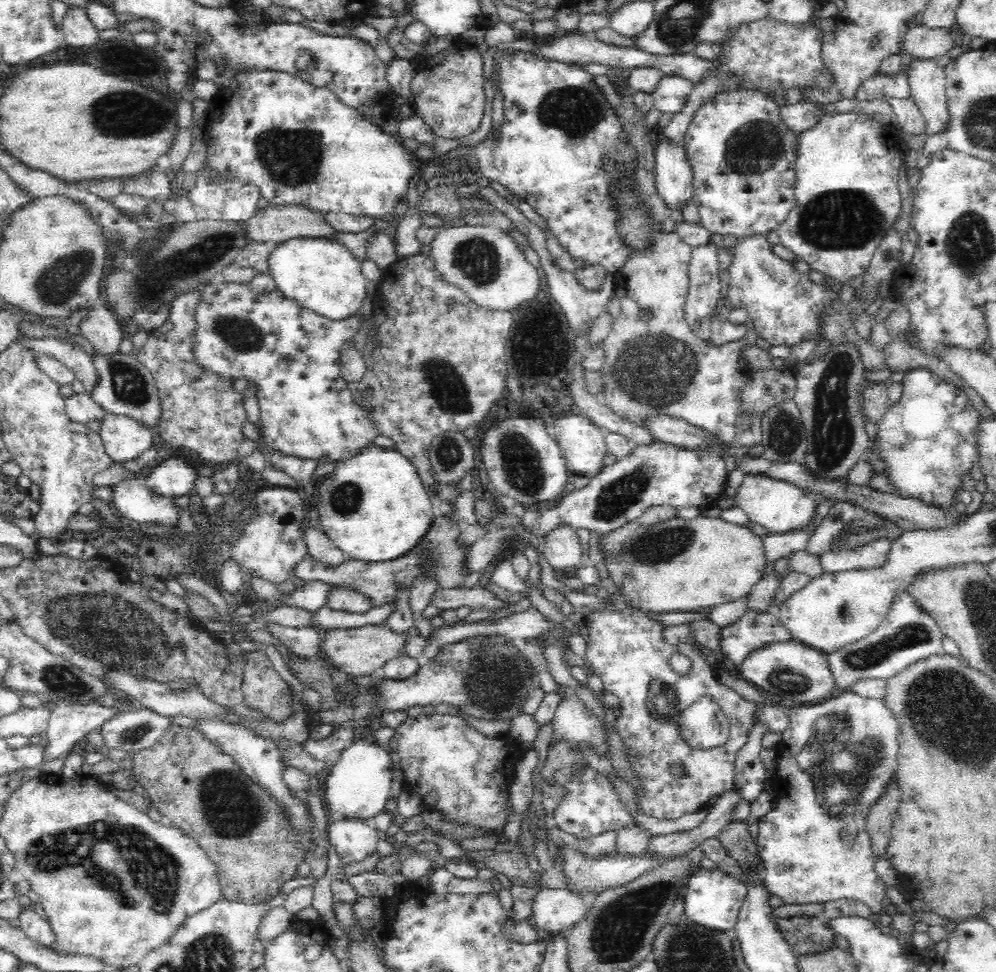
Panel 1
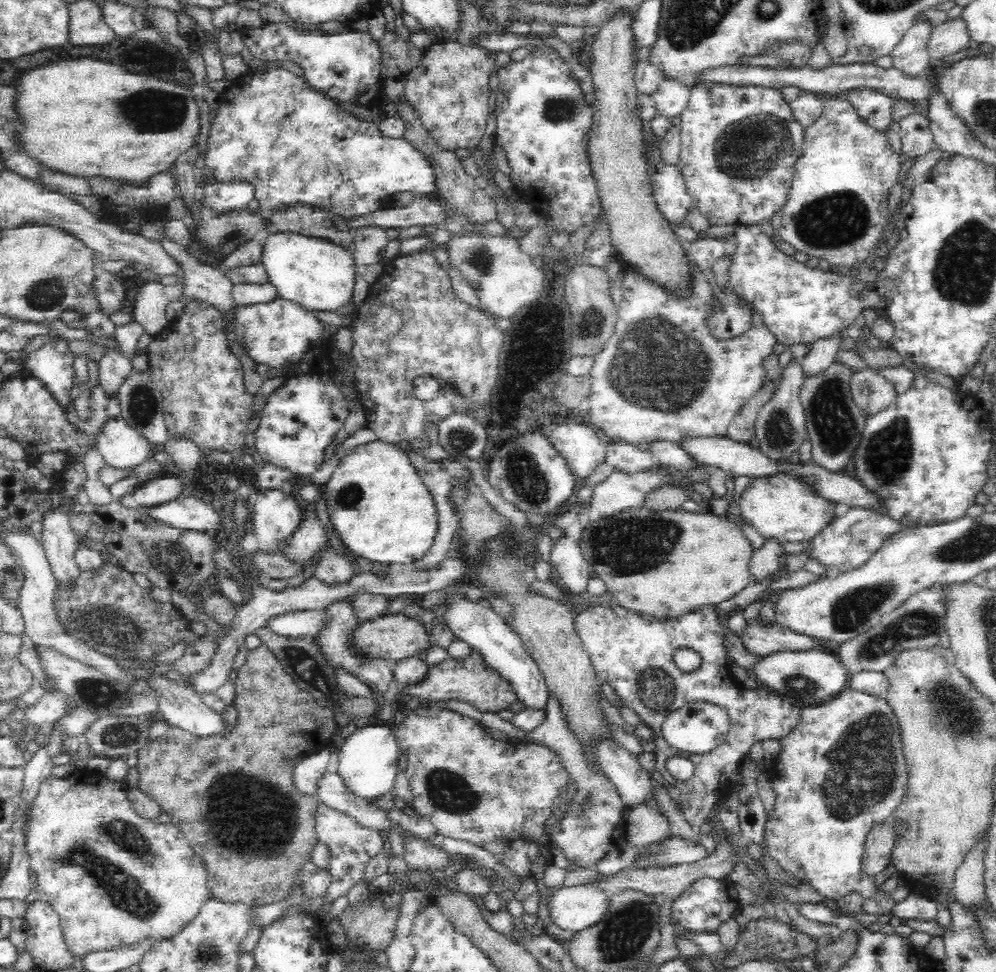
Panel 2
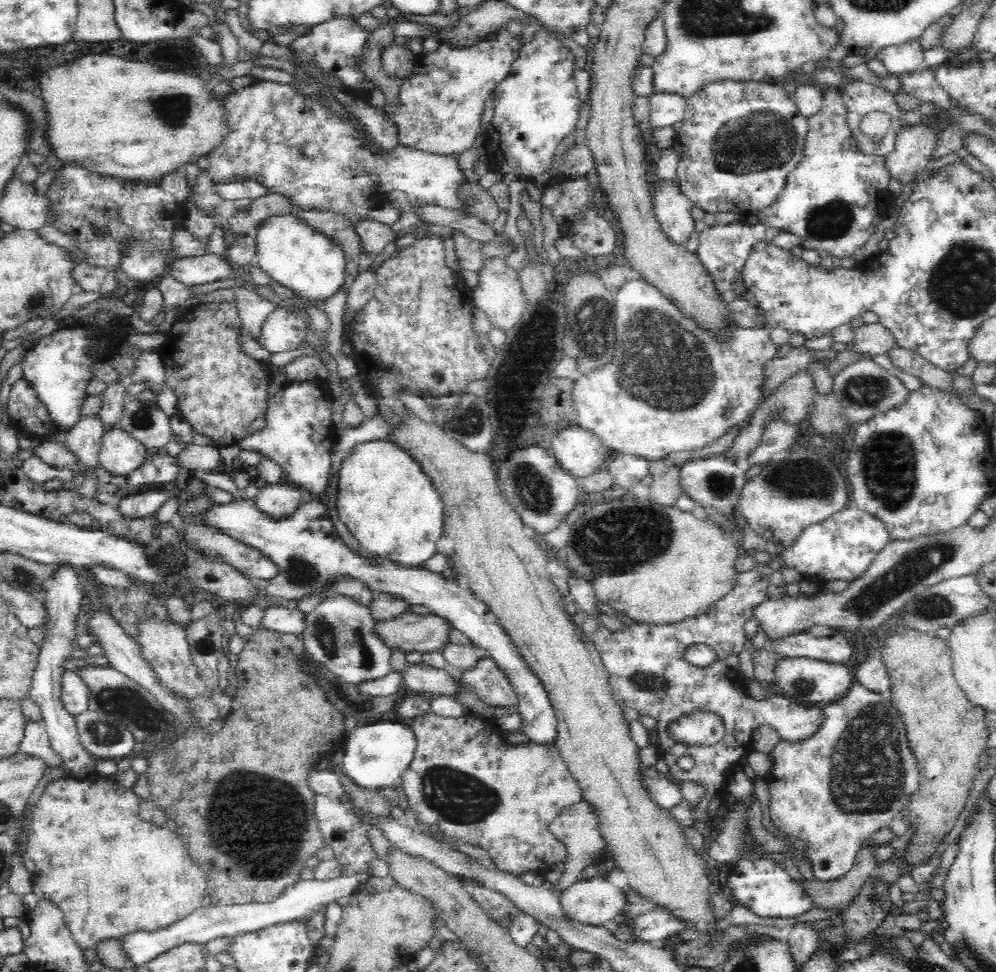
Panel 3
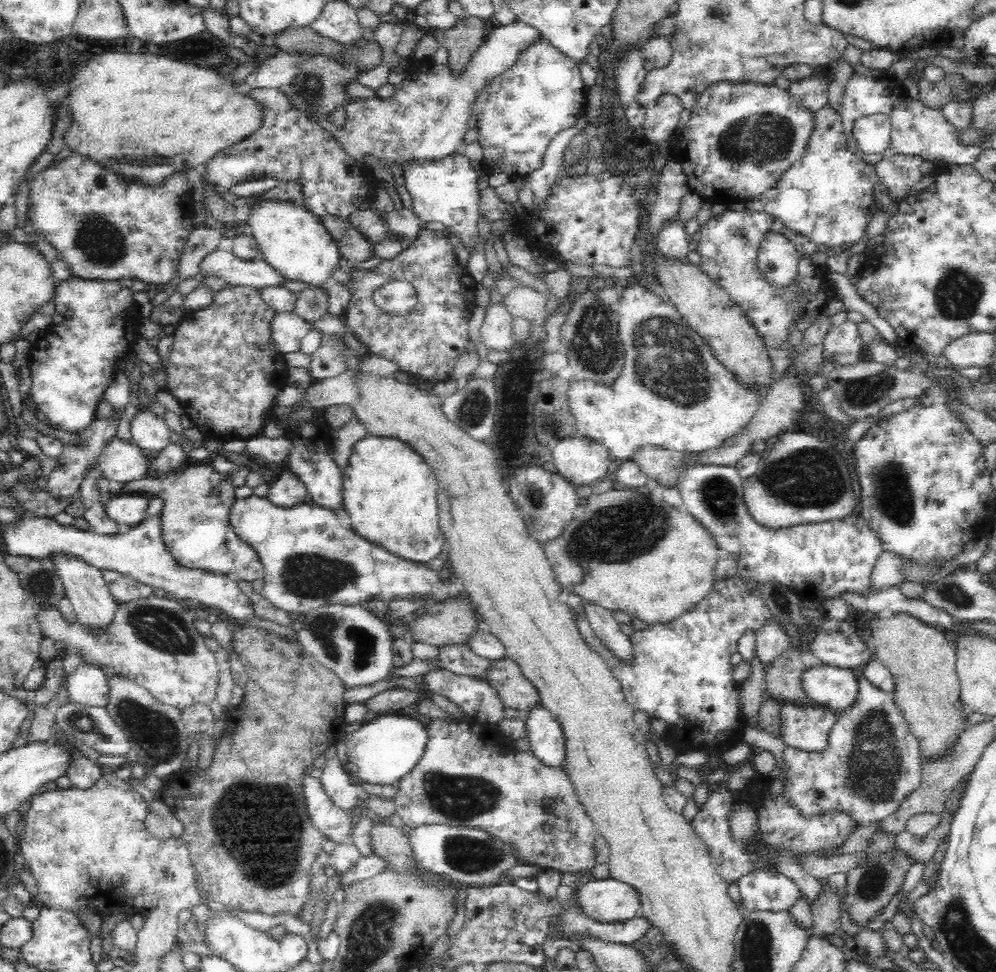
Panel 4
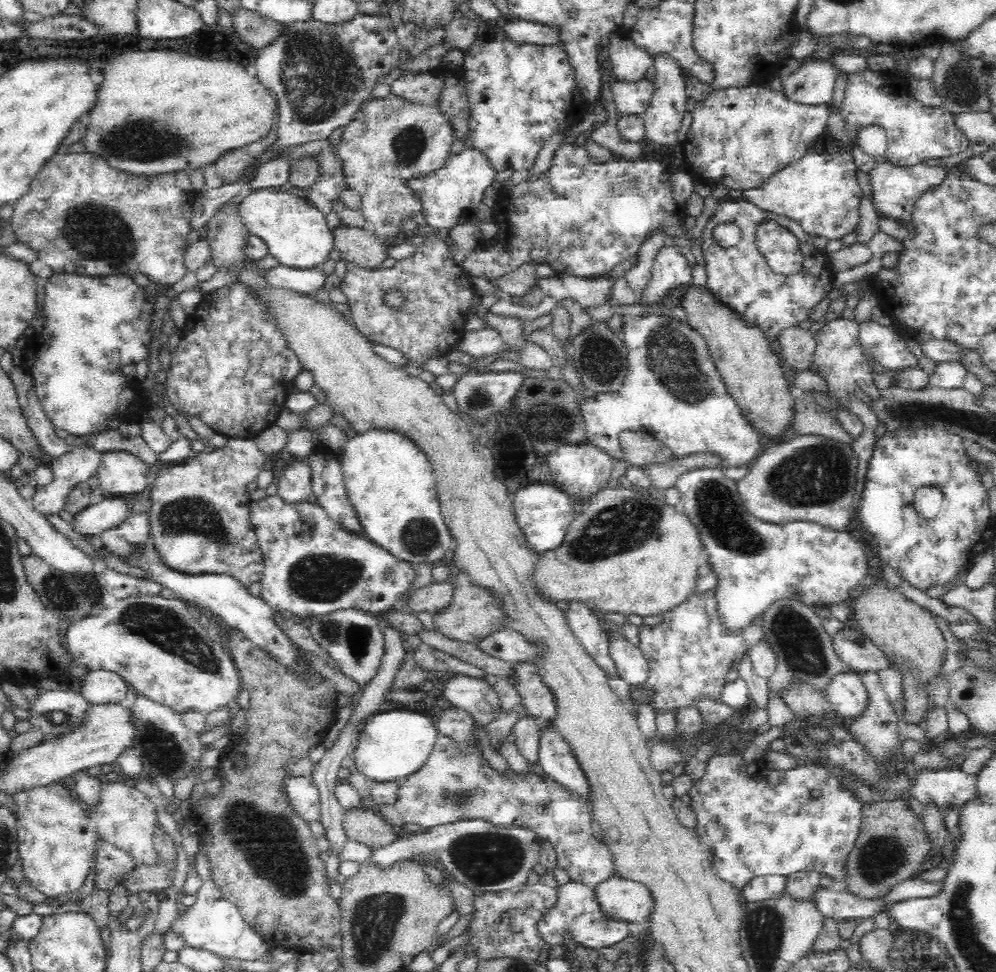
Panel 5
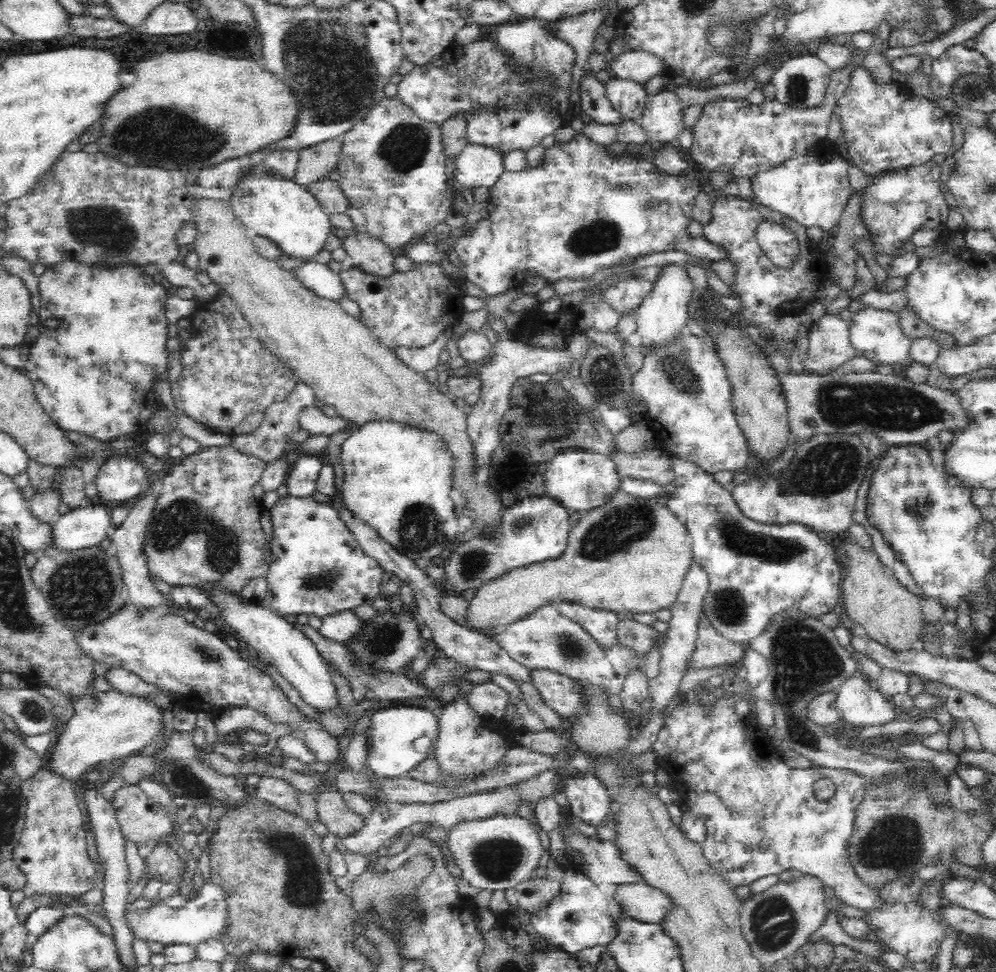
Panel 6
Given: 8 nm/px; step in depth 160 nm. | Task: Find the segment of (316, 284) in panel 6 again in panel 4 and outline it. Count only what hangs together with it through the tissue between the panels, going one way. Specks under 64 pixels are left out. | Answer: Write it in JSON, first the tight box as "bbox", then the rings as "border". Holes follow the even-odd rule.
{"bbox":[200,250,288,288],"border":[[[218,250],[208,256],[200,266],[201,276],[218,276],[227,284],[260,288],[276,288],[284,286],[288,279],[270,266],[259,253],[250,261],[238,259],[233,252]]]}

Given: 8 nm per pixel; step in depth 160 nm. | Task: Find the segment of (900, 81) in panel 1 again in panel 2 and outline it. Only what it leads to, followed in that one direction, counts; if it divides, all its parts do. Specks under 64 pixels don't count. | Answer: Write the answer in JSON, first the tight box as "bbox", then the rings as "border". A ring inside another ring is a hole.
{"bbox":[846,88,898,134],"border":[[[870,88],[850,89],[846,100],[856,109],[860,123],[886,134],[892,124],[892,106],[898,101],[896,97]]]}

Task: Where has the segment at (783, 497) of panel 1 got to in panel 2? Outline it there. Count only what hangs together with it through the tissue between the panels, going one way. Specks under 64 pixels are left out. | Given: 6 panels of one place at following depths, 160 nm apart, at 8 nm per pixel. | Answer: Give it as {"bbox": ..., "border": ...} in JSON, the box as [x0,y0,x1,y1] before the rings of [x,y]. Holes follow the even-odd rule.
{"bbox":[739,471,836,556],"border":[[[778,471],[772,476],[752,478],[739,503],[743,518],[765,540],[773,538],[783,548],[784,556],[803,552],[807,542],[836,516],[836,503],[819,495],[814,483],[790,471]]]}

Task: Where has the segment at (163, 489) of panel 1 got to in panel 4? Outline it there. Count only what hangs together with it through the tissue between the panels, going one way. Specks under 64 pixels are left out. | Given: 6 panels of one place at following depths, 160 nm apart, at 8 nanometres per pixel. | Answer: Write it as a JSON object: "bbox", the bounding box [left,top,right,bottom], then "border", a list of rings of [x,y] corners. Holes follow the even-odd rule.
{"bbox":[103,491,149,529],"border":[[[116,491],[111,496],[111,499],[106,502],[106,504],[103,504],[103,509],[107,516],[109,516],[115,523],[117,523],[123,529],[129,529],[131,527],[135,527],[136,525],[140,524],[140,522],[145,520],[148,502],[149,499],[147,497],[130,493],[123,494]]]}

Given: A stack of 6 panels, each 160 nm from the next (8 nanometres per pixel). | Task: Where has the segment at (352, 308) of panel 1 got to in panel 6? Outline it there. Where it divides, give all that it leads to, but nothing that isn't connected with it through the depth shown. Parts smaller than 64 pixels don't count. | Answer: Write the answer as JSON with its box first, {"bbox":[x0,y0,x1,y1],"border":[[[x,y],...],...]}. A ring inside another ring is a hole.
{"bbox":[229,164,335,261],"border":[[[263,164],[242,172],[239,181],[233,187],[229,202],[236,218],[245,225],[250,234],[272,240],[282,250],[283,255],[292,256],[300,261],[308,261],[323,250],[327,234],[331,232],[335,223],[334,218],[322,212],[321,204],[310,191],[304,190],[295,180],[289,180],[264,168]]]}

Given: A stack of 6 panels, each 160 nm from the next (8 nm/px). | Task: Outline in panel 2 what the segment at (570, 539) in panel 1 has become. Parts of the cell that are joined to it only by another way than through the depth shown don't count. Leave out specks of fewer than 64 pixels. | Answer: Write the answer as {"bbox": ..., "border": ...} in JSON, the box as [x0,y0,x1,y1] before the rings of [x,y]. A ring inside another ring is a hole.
{"bbox":[550,536,592,596],"border":[[[567,536],[560,537],[554,542],[550,556],[551,566],[559,578],[560,587],[570,596],[580,596],[588,591],[592,572],[576,541]]]}

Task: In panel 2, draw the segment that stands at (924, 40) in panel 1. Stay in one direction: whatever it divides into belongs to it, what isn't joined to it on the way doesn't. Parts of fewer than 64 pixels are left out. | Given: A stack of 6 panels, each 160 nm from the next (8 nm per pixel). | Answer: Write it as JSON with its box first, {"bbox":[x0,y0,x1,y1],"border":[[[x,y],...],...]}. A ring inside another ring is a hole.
{"bbox":[928,16,970,62],"border":[[[960,16],[936,25],[931,30],[928,53],[932,62],[964,50],[970,42],[966,21]]]}

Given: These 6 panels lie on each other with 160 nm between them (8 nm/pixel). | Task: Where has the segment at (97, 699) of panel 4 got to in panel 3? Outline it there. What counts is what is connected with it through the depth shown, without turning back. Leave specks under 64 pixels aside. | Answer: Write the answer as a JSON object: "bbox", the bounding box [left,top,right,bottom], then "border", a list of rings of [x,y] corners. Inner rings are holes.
{"bbox":[62,672,91,716],"border":[[[66,672],[62,676],[62,703],[76,716],[86,709],[91,702],[91,688],[84,677],[76,672]]]}

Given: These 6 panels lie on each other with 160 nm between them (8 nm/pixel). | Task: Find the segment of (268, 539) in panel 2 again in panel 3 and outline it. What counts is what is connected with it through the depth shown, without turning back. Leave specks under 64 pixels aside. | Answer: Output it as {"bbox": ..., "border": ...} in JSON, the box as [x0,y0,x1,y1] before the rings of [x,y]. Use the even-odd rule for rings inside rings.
{"bbox":[255,482,302,518],"border":[[[290,482],[268,483],[259,489],[255,497],[256,505],[261,511],[277,518],[292,514],[301,505],[300,498],[302,490]]]}

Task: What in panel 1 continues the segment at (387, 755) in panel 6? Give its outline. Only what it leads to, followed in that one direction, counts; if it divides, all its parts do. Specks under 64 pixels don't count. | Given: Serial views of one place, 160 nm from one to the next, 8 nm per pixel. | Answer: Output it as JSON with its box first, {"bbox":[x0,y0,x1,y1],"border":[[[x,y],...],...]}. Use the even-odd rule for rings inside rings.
{"bbox":[325,731,395,822],"border":[[[367,731],[359,733],[344,750],[341,750],[339,759],[326,778],[325,796],[328,812],[336,812],[341,818],[356,817],[366,822],[370,821],[375,814],[385,810],[394,775],[395,770],[390,759],[390,752],[376,742],[374,734]]]}

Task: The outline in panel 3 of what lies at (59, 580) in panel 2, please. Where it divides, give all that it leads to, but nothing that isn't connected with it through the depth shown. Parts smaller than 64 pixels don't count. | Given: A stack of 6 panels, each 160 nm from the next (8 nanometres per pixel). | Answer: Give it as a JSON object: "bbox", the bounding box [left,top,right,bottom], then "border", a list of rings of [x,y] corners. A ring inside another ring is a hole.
{"bbox":[29,566,96,780],"border":[[[57,566],[54,578],[49,583],[45,593],[45,605],[48,614],[48,623],[45,638],[40,646],[39,660],[34,674],[31,676],[29,698],[38,706],[42,718],[43,728],[46,730],[49,742],[54,752],[64,761],[64,768],[76,780],[84,780],[90,772],[96,769],[96,758],[91,755],[83,744],[79,742],[76,722],[72,713],[62,703],[62,676],[66,673],[66,662],[72,660],[72,654],[77,648],[78,618],[82,612],[82,591],[78,585],[78,578],[72,566]]]}

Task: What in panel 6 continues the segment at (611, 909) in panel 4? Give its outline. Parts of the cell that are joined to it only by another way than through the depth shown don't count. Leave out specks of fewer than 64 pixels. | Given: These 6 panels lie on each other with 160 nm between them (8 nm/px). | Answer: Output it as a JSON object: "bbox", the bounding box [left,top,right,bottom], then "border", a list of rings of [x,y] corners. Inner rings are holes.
{"bbox":[614,883,674,925],"border":[[[645,883],[616,886],[614,900],[623,908],[624,913],[650,924],[662,925],[674,908],[674,899],[671,896]]]}

